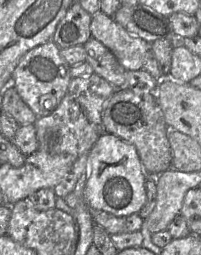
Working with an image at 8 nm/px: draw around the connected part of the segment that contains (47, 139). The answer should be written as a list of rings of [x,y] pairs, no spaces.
[[[94,72],[89,76],[72,78],[58,107],[50,115],[37,118],[34,123],[38,150],[51,154],[70,155],[73,158],[88,154],[98,138],[105,132],[102,111],[115,89]]]

